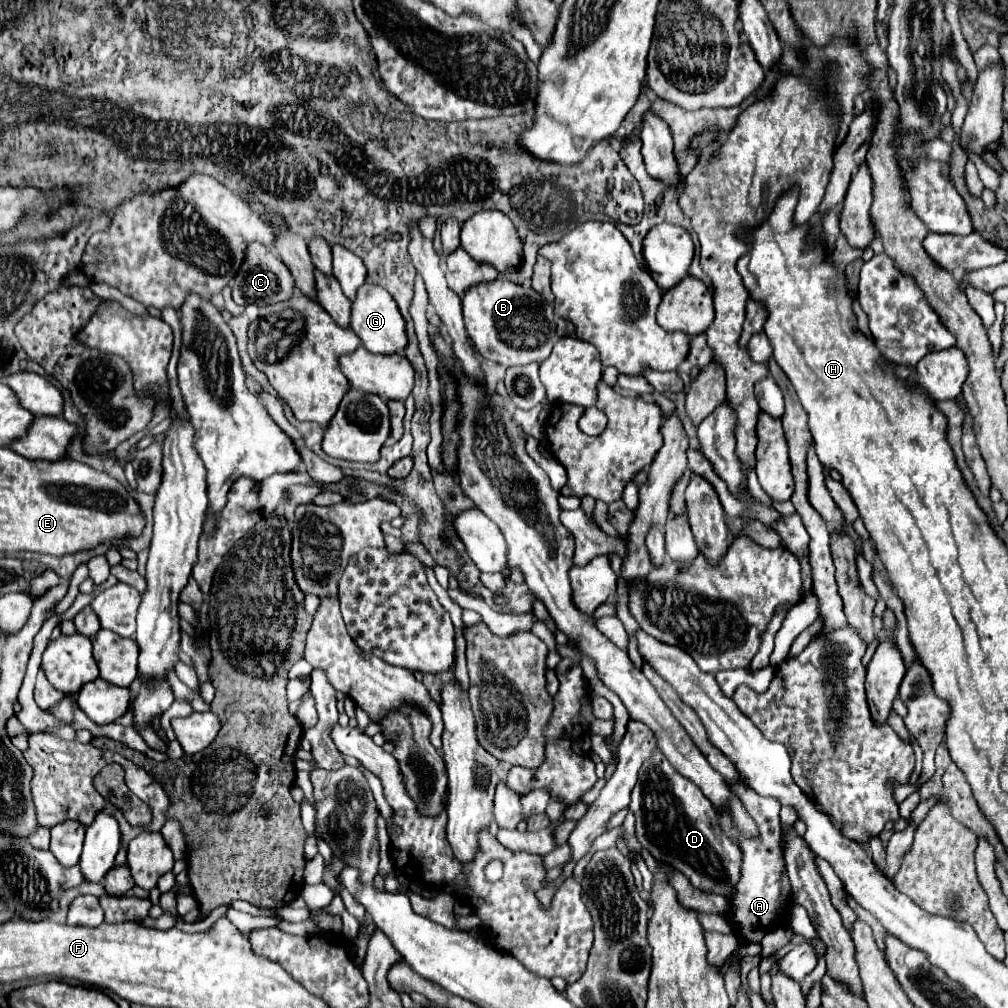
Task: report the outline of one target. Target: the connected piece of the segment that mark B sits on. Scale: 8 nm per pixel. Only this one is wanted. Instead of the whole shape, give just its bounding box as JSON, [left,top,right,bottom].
[462,278,556,366]

